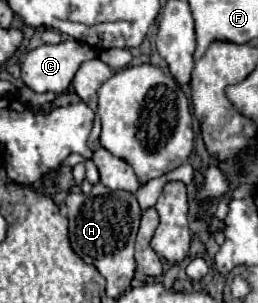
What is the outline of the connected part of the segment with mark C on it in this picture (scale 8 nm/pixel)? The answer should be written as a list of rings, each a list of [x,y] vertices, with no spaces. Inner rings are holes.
[[[62,40],[60,44],[42,44],[26,54],[26,58],[22,62],[22,80],[26,86],[30,86],[36,92],[62,94],[62,92],[66,92],[66,88],[72,82],[80,64],[86,60],[92,60],[96,56],[98,56],[98,52],[80,40]]]

